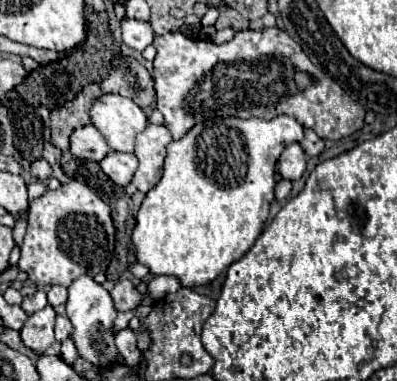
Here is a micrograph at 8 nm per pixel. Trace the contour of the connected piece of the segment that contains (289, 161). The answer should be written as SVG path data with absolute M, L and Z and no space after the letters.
M291 143L285 147L285 151L281 153L279 157L279 173L283 179L289 179L289 181L295 181L303 175L305 171L305 151L301 149L299 143Z

